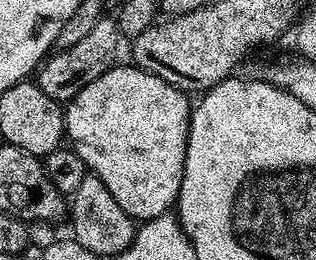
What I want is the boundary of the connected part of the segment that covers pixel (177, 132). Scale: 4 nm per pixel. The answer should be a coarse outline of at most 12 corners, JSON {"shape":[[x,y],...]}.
{"shape":[[115,65],[65,133],[132,219],[177,202],[191,99]]}

